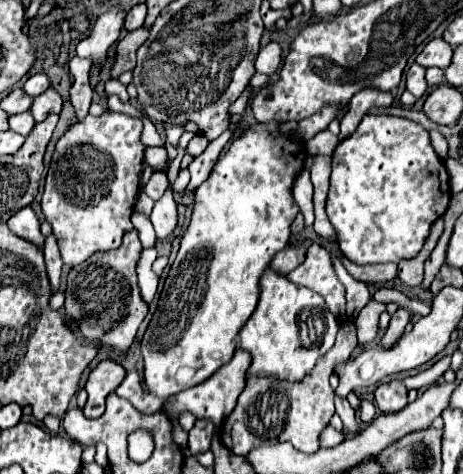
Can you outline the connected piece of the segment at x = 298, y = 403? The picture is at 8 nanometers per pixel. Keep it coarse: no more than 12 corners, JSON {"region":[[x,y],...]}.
{"region":[[334,258],[350,326],[302,382],[248,378],[222,444],[316,452],[334,416],[330,376],[358,346],[368,286]]}

